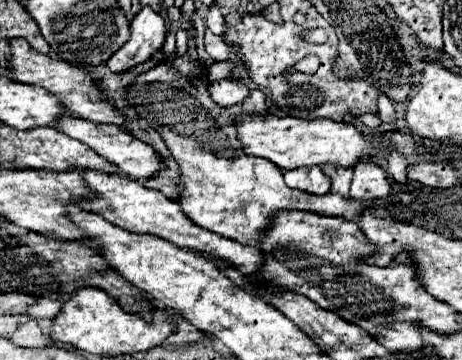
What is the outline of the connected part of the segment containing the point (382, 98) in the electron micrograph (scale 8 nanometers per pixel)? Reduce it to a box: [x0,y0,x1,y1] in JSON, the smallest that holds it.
[378,92,398,123]

